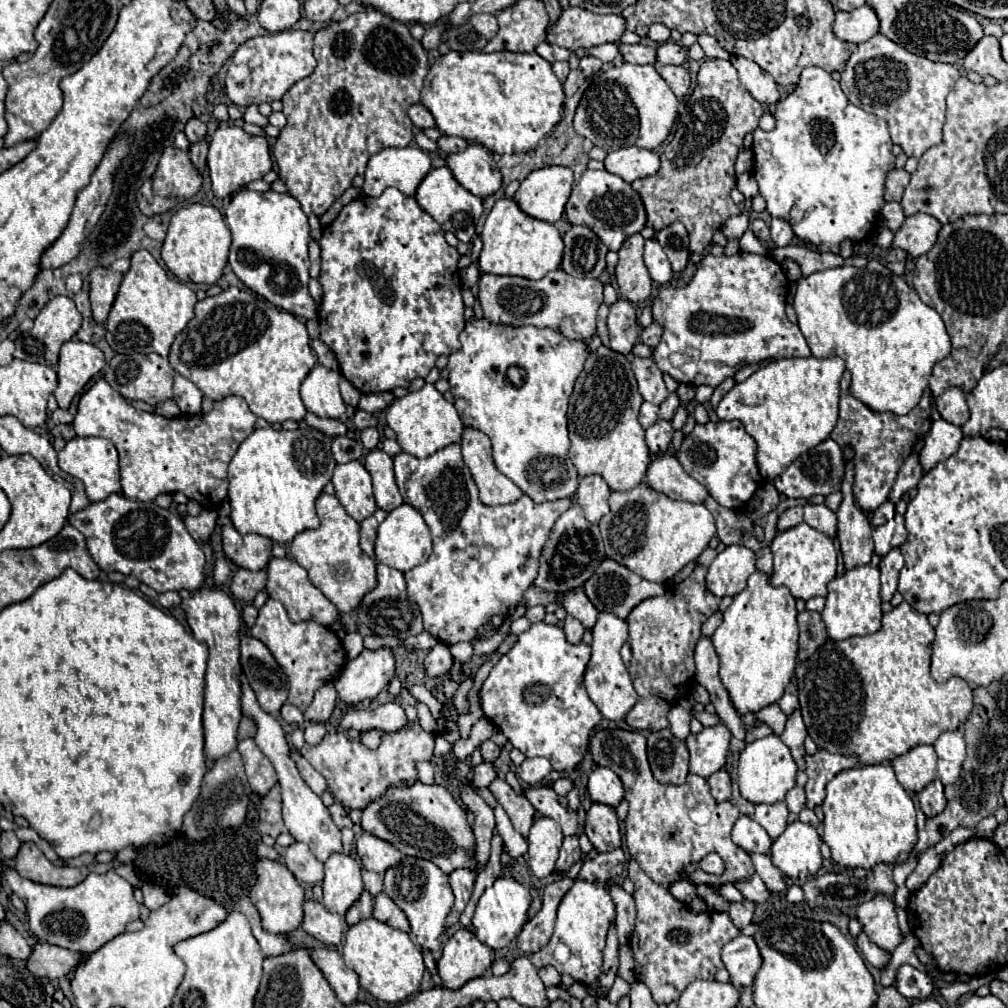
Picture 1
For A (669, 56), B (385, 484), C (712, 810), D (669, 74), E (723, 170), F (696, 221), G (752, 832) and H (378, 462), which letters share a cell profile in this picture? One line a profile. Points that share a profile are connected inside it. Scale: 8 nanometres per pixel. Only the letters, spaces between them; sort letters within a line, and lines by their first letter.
A
B H
C
D
E F
G

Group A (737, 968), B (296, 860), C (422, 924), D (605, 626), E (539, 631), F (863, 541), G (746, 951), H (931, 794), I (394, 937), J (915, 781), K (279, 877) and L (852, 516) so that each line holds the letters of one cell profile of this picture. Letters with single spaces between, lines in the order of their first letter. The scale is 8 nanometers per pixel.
A G
B
C
D
E
F L
H
I
J
K

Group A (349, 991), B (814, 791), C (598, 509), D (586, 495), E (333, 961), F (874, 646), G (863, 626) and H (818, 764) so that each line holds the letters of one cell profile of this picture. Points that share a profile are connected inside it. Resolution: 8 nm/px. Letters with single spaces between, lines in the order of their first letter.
A E
B H
C D
F
G

